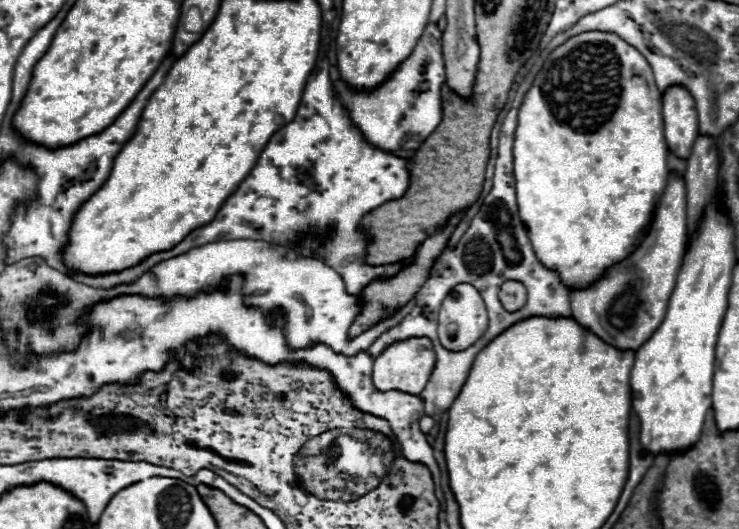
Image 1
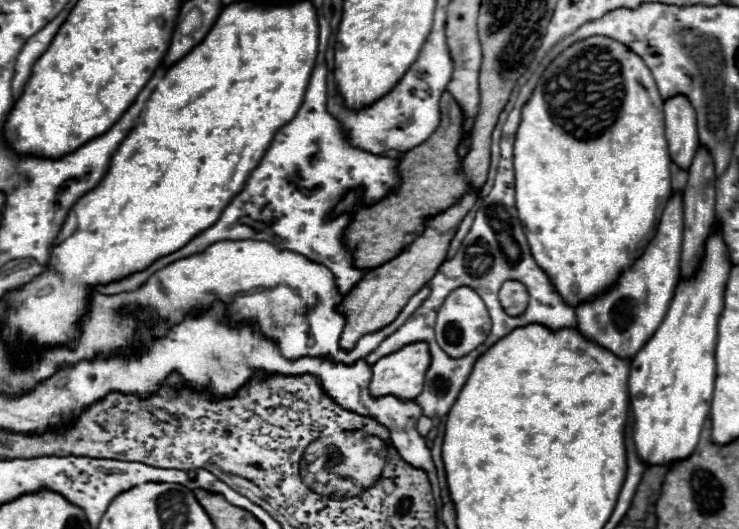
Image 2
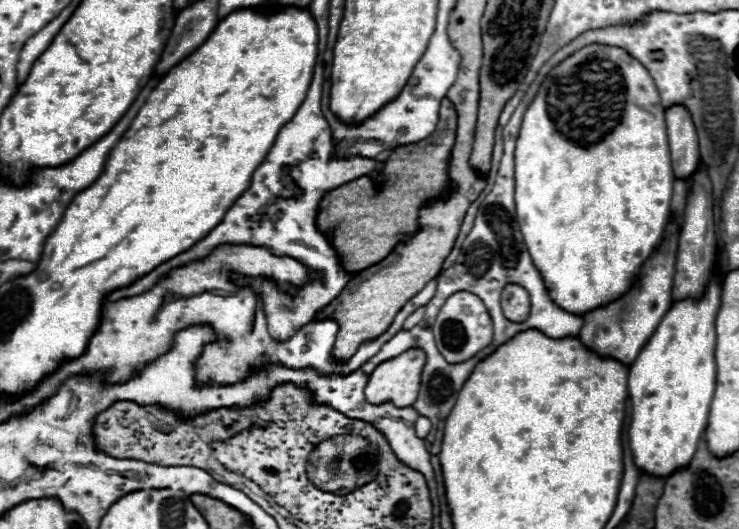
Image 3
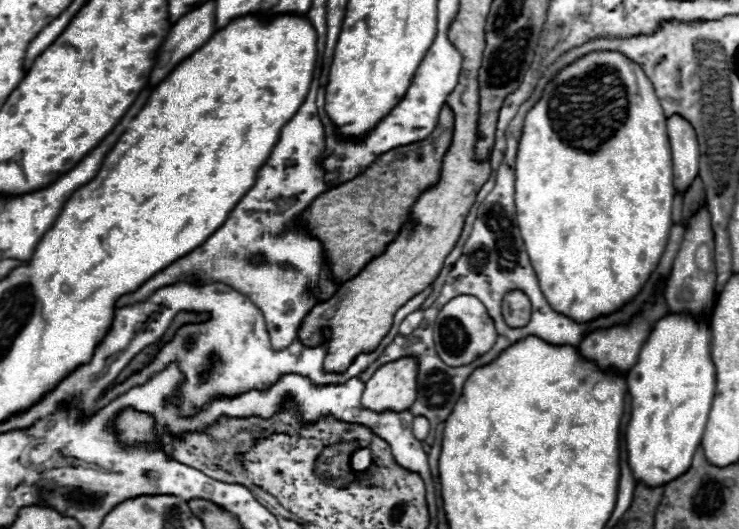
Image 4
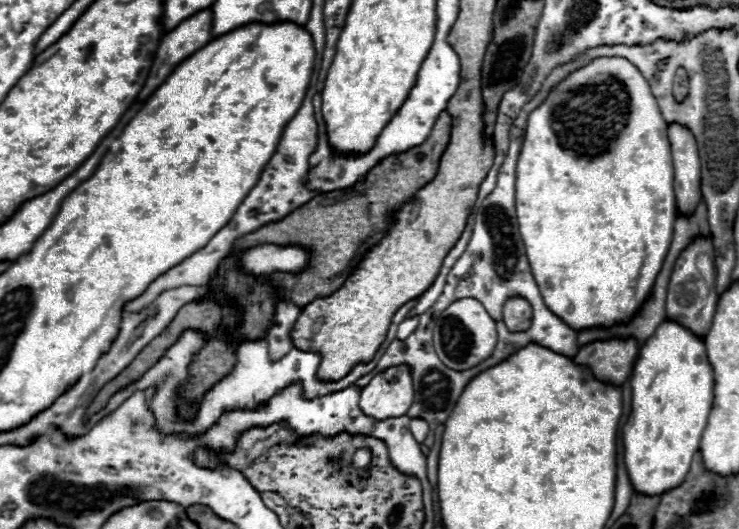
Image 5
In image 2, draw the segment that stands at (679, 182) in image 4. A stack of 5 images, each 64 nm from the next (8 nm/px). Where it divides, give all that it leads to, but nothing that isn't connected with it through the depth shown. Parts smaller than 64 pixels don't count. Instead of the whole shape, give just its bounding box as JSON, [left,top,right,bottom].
[664,94,698,170]

